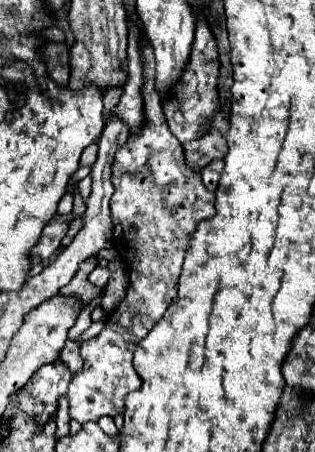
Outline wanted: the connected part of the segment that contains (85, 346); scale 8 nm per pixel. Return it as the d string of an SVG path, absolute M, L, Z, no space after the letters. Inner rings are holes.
M139 38L139 56L143 64L143 84L141 84L141 96L143 96L143 128L131 128L129 140L117 150L115 164L113 164L113 186L115 194L111 198L111 220L113 220L113 238L115 248L119 254L125 254L129 262L133 258L139 258L135 266L129 270L129 288L121 304L109 314L107 326L99 332L99 336L81 342L81 358L83 358L83 370L73 376L73 382L69 384L69 416L71 420L77 420L79 424L85 422L97 422L101 416L117 416L123 410L125 398L129 392L139 390L141 378L137 376L133 368L133 352L135 346L151 332L151 328L161 320L167 306L173 304L177 298L177 282L181 274L181 264L185 258L185 250L189 248L189 240L197 228L197 224L205 218L211 218L215 214L215 194L209 192L199 174L193 174L185 166L183 150L169 134L163 108L161 108L161 96L155 90L155 56L149 44L141 42Z

